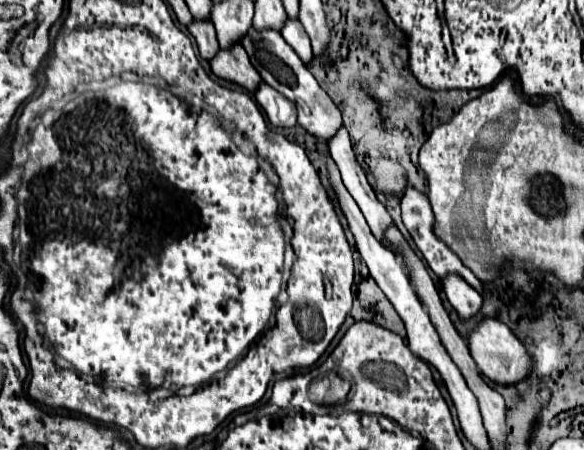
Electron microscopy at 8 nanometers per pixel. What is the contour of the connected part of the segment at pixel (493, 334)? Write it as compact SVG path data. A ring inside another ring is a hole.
M485 317L477 323L477 327L469 333L467 337L467 345L471 351L471 357L475 359L479 371L483 375L487 375L493 383L501 383L501 385L513 385L521 379L527 377L527 373L531 371L531 363L533 359L529 357L529 353L525 351L523 343L511 333L511 329L501 323L499 319L493 317ZM503 359L509 359L509 365L503 363Z

